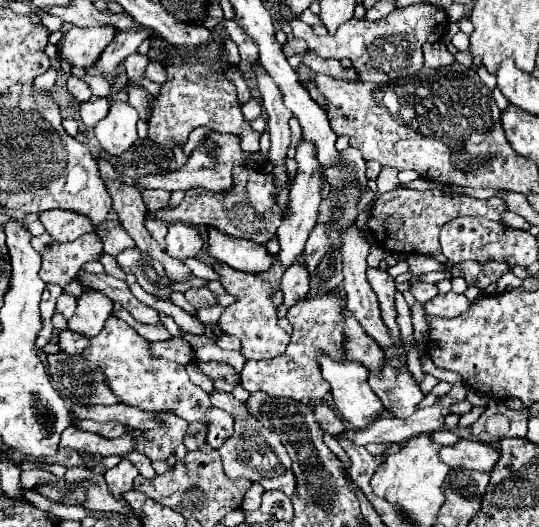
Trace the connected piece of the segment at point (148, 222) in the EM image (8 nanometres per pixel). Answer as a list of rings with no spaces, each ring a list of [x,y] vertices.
[[[148,214],[146,220],[144,220],[144,226],[152,234],[152,238],[164,248],[164,236],[168,232],[168,222],[166,220],[160,220],[160,218],[154,218],[154,216]]]

